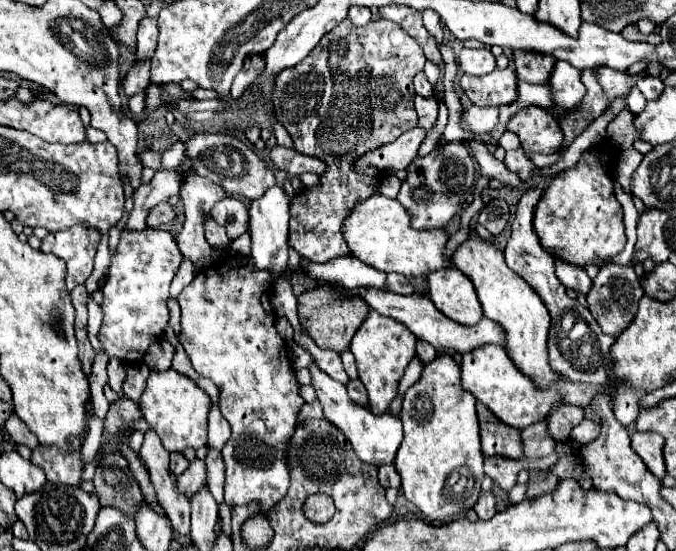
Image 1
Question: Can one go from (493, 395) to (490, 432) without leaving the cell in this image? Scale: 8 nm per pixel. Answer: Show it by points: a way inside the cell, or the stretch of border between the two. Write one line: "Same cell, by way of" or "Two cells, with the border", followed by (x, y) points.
Two cells, with the border (478, 402), (488, 407), (499, 421), (506, 423), (509, 427), (522, 430)

